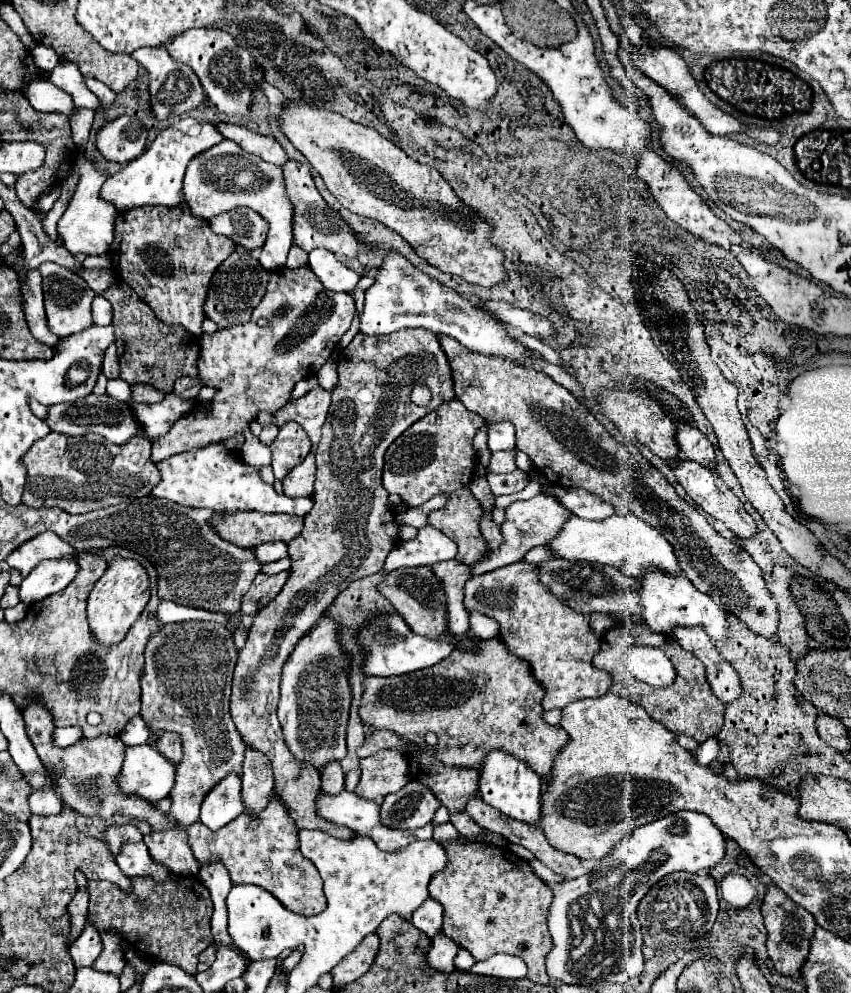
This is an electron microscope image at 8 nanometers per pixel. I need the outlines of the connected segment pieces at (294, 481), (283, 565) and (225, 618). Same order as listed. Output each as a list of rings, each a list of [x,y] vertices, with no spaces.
[[[308,454],[302,464],[292,468],[292,472],[282,480],[284,494],[290,498],[312,496],[314,492],[314,478],[316,478],[316,464],[314,454]]]
[[[282,558],[282,560],[276,560],[276,562],[270,562],[270,564],[264,564],[262,572],[264,574],[278,574],[278,572],[284,572],[290,568],[290,560],[288,558]]]
[[[166,600],[160,604],[156,616],[164,624],[186,622],[186,620],[212,620],[212,622],[218,622],[218,624],[224,624],[224,626],[230,626],[230,620],[234,618],[232,614],[216,614],[216,612],[208,612],[208,610],[200,610],[200,608],[180,606],[176,602],[166,602]]]

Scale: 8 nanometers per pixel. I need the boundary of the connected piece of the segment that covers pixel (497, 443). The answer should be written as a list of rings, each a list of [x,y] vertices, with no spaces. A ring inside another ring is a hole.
[[[511,422],[492,424],[488,430],[488,447],[492,452],[513,449],[515,446],[515,429]]]

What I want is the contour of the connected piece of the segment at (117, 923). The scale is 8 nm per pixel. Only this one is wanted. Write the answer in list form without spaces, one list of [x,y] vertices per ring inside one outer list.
[[[172,872],[164,882],[150,878],[130,878],[130,882],[132,890],[124,892],[110,882],[88,881],[88,920],[96,926],[98,932],[118,932],[142,956],[178,966],[186,974],[194,976],[198,954],[214,942],[210,936],[212,900],[208,888],[198,878],[174,876]]]

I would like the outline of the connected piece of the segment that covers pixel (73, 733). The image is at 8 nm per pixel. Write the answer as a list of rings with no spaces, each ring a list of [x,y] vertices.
[[[72,726],[72,728],[56,728],[54,730],[54,744],[60,748],[68,748],[72,744],[76,744],[82,738],[80,728]]]

